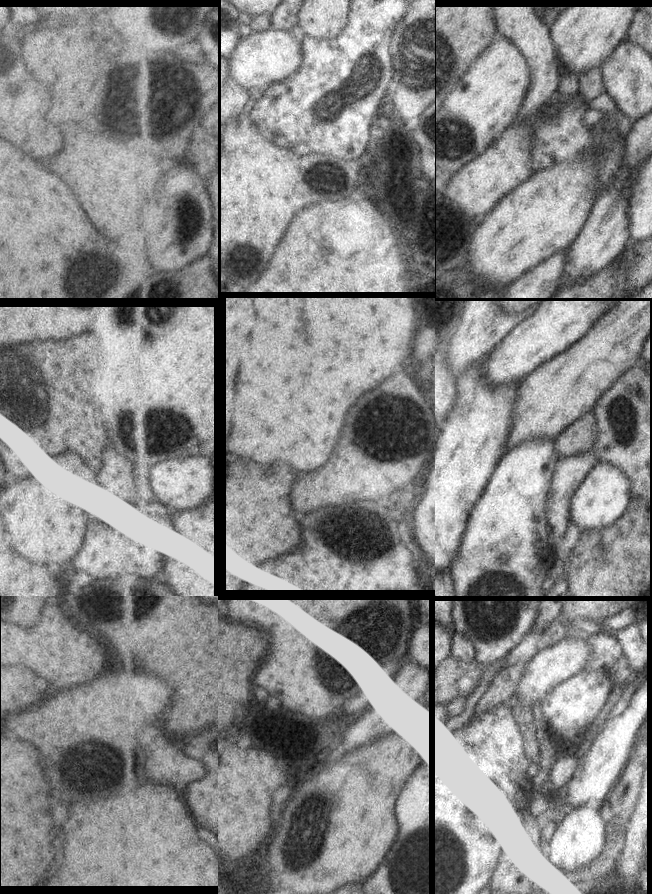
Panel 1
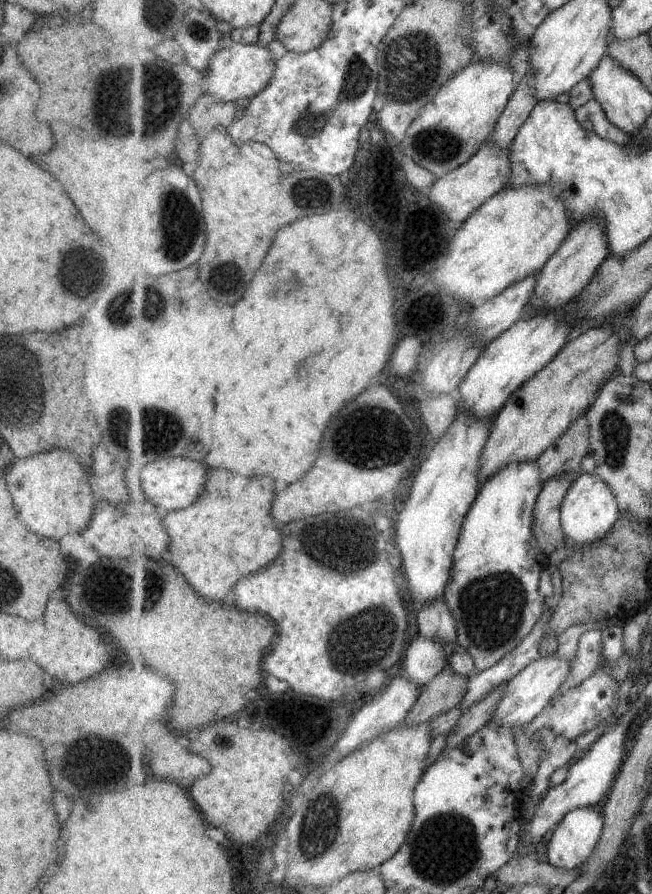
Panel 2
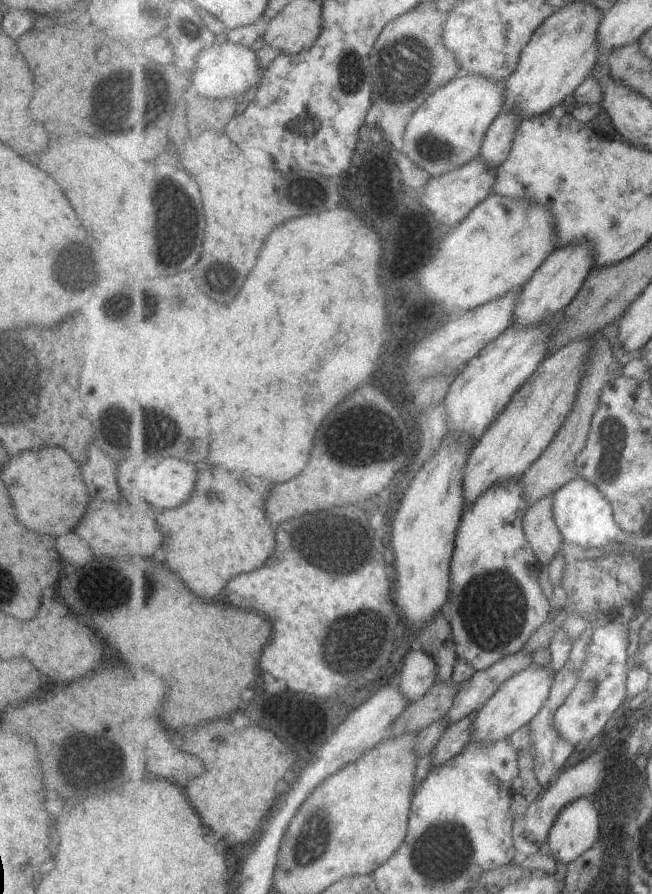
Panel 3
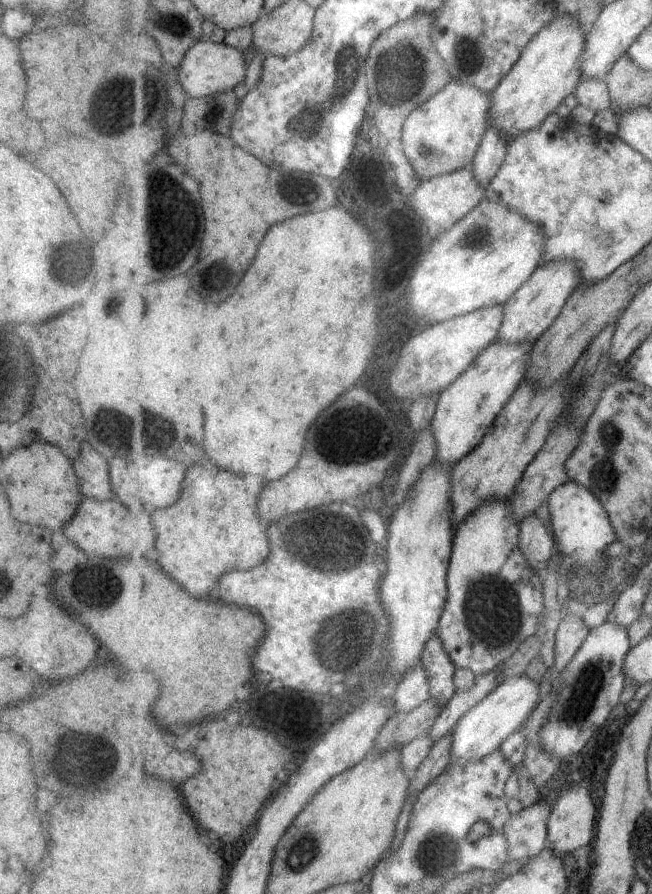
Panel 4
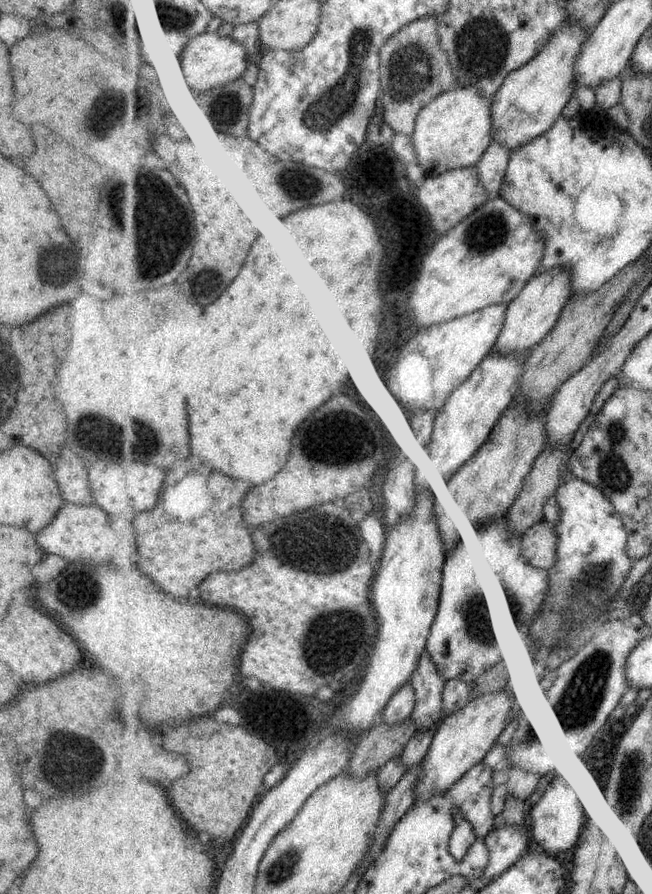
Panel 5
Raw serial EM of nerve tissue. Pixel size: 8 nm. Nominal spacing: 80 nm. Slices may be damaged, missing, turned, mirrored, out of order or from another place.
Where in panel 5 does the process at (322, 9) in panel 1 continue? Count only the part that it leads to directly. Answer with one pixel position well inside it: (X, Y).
(293, 25)

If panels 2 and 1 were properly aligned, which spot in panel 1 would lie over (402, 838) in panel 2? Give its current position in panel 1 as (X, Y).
(381, 860)

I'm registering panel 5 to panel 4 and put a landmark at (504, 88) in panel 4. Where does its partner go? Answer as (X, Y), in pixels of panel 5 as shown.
(518, 80)

